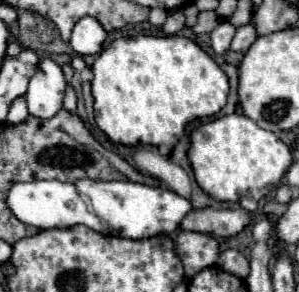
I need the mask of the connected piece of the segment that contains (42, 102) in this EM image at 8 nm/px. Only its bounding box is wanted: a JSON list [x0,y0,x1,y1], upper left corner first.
[25,56,67,118]

